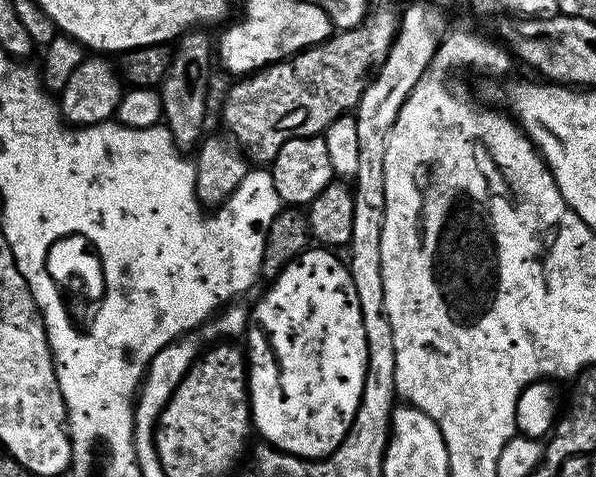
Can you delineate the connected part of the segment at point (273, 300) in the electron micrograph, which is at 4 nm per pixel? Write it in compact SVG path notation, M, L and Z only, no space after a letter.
M308 247L291 262L275 278L270 281L269 289L260 297L260 302L250 309L250 320L247 324L246 368L248 370L248 396L250 398L250 421L261 433L263 440L284 453L299 459L319 459L328 457L338 449L342 439L350 431L354 423L354 415L358 411L358 403L362 395L362 383L366 379L366 327L362 327L362 311L358 307L358 295L354 291L354 279L350 279L350 271L343 260L335 257L328 247Z

